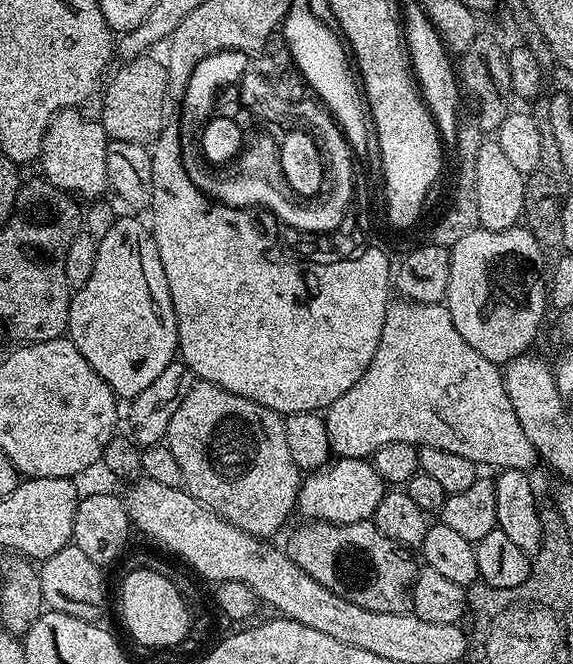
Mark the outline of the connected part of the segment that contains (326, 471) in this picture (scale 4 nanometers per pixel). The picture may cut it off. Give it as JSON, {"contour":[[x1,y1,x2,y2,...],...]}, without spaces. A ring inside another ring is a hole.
{"contour":[[336,458,327,466,303,477,298,501,299,515,312,522,325,524,349,524,371,520,378,502,382,502,386,491,384,479,367,459,346,460]]}

